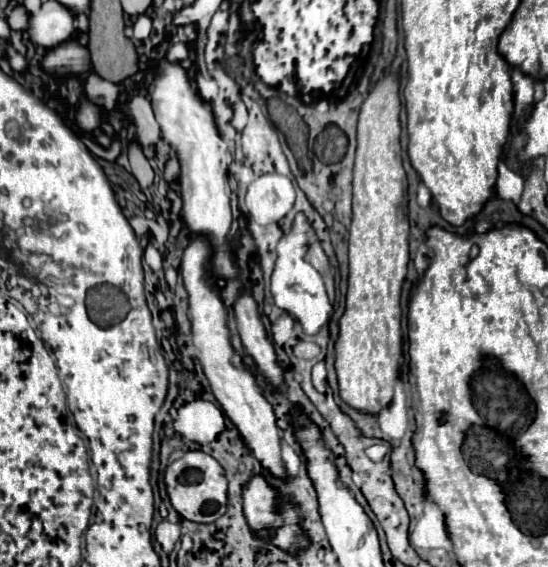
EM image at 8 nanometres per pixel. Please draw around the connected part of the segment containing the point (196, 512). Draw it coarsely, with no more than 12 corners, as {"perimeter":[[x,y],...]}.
{"perimeter":[[187,451],[165,471],[175,511],[213,523],[227,511],[223,467]]}

